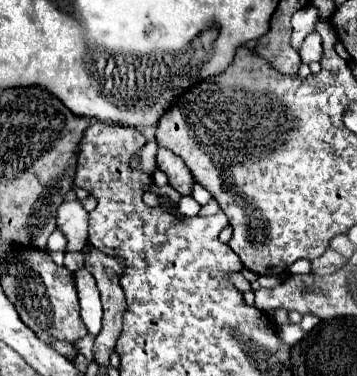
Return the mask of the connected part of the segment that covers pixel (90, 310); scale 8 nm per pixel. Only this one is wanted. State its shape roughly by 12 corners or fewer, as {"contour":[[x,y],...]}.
{"contour":[[76,270],[82,320],[88,334],[102,328],[102,304],[94,276]]}

